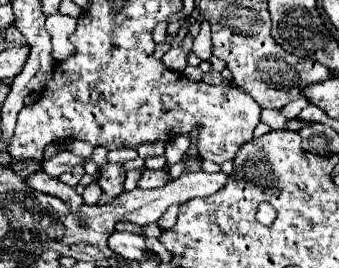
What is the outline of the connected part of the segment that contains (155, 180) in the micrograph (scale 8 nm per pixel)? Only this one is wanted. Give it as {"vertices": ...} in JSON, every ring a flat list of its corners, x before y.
{"vertices":[[145,169,141,179,137,181,137,187,139,189,155,189,155,187,165,185,165,183,167,183,167,173,165,171,161,171,161,169,157,169,157,171]]}

